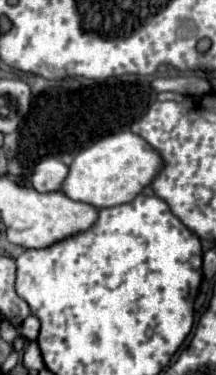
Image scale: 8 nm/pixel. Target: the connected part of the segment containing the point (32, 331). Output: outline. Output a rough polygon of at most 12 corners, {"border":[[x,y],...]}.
{"border":[[34,315],[25,319],[21,335],[28,341],[37,340],[40,323]]}

